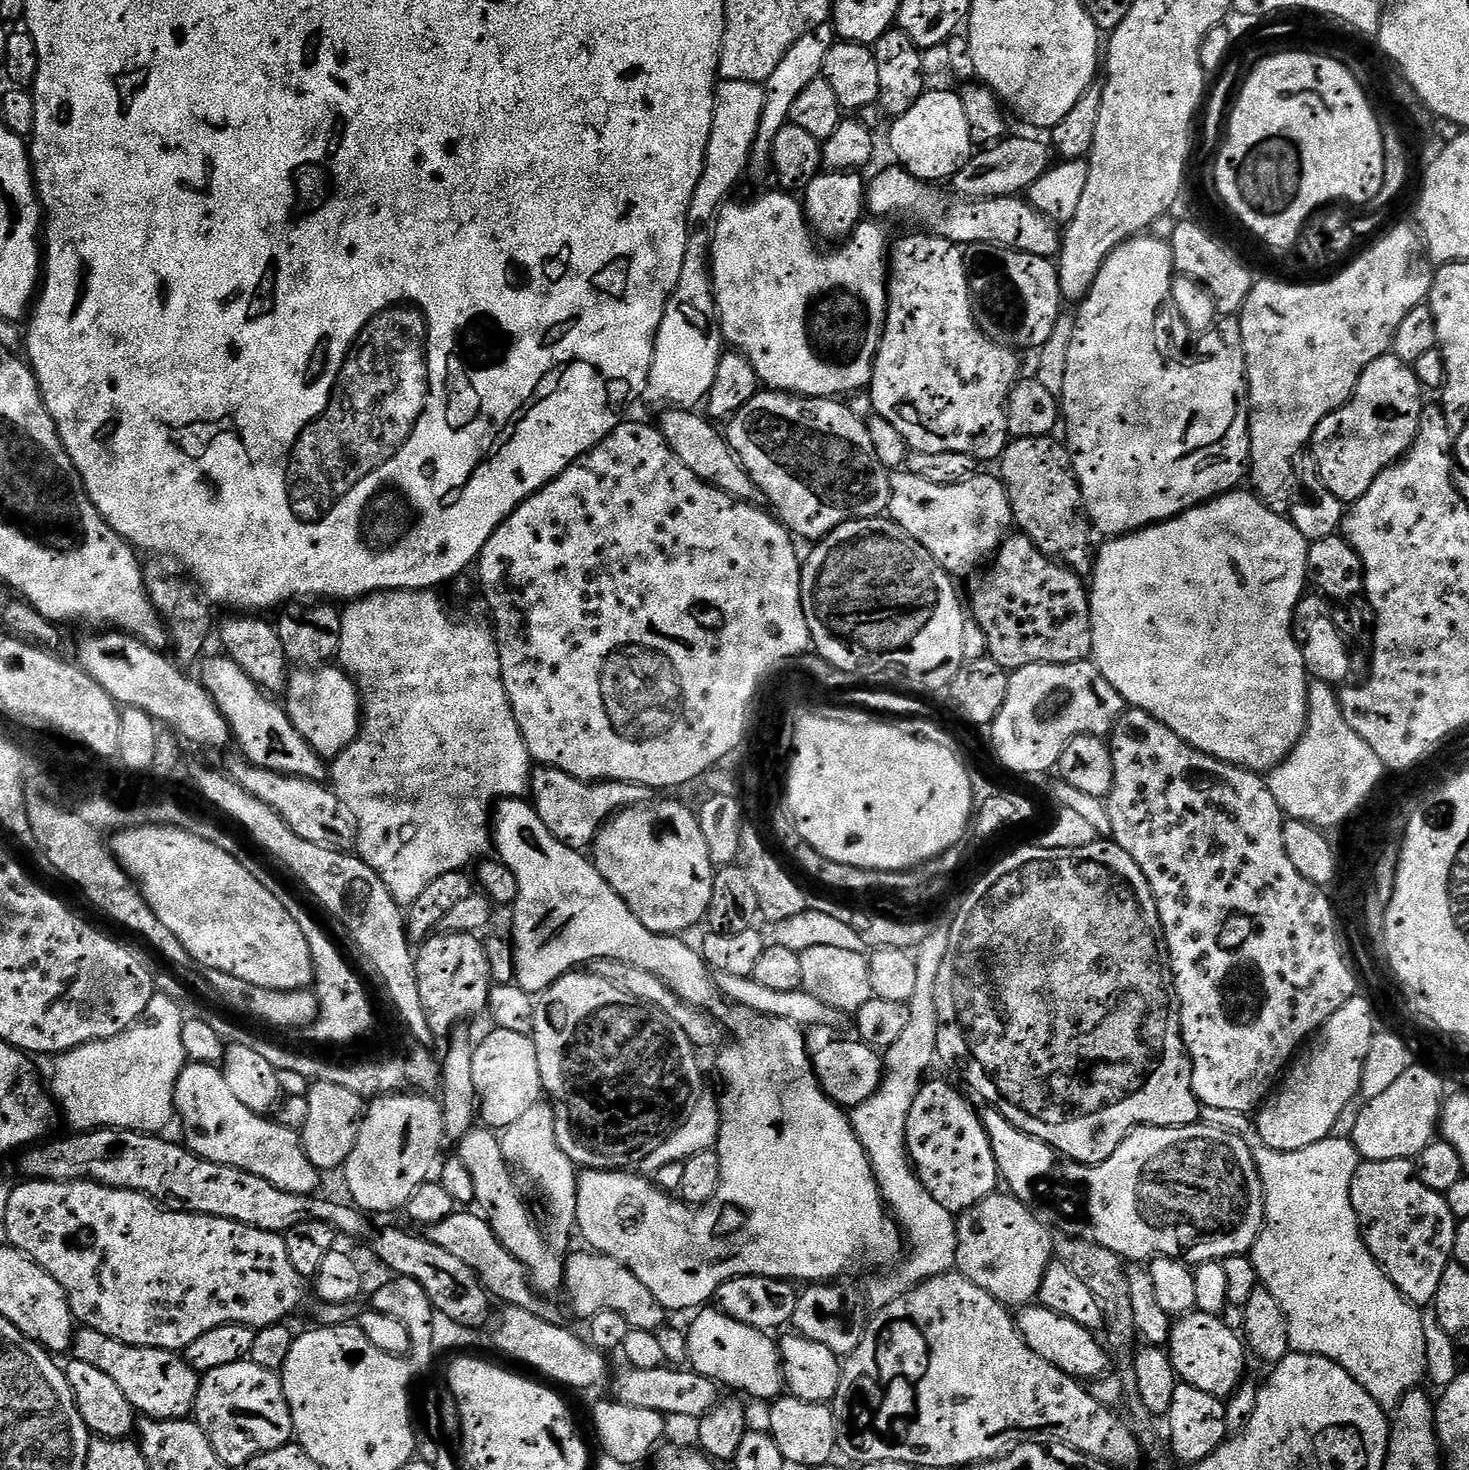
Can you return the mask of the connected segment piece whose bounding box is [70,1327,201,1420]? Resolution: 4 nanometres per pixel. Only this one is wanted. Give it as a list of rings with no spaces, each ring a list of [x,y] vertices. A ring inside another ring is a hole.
[[[81,1327],[73,1335],[71,1355],[75,1359],[102,1370],[126,1394],[126,1402],[141,1417],[150,1420],[182,1420],[193,1415],[198,1398],[201,1373],[190,1367],[179,1352],[146,1346],[130,1346],[110,1338],[99,1330]]]

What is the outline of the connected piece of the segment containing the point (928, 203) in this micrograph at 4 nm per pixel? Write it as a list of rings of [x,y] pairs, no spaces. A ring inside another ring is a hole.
[[[891,166],[892,168],[884,168],[880,173],[877,174],[866,188],[866,208],[869,213],[872,212],[873,217],[879,218],[881,221],[889,222],[888,220],[909,220],[912,224],[925,224],[925,229],[931,230],[935,235],[946,238],[950,242],[961,246],[969,246],[968,244],[996,244],[1000,248],[1013,248],[1016,252],[1025,252],[1026,254],[1034,254],[1038,258],[1046,258],[1052,260],[1053,258],[1059,257],[1060,254],[1060,242],[1062,239],[1061,229],[1058,227],[1057,221],[1051,220],[1049,216],[1043,216],[1034,205],[1029,204],[1027,199],[1021,198],[1019,195],[1015,196],[995,196],[994,198],[986,198],[985,200],[973,200],[971,198],[955,198],[951,200],[946,193],[943,192],[943,187],[933,186],[931,183],[925,182],[918,179],[917,176],[911,176],[909,172],[905,172],[903,168],[899,166]]]

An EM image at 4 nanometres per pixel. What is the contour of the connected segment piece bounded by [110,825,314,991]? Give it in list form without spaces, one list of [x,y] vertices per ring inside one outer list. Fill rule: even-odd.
[[[166,825],[117,831],[111,837],[110,847],[120,867],[128,873],[128,879],[144,895],[150,910],[154,910],[158,922],[162,922],[162,926],[166,926],[166,930],[182,942],[189,957],[197,960],[201,969],[226,971],[255,987],[276,991],[298,991],[313,983],[311,948],[298,922],[290,918],[282,902],[278,902],[278,898],[270,894],[270,890],[266,890],[266,886],[262,886],[262,882],[258,882],[258,878],[254,878],[242,862],[186,829]]]

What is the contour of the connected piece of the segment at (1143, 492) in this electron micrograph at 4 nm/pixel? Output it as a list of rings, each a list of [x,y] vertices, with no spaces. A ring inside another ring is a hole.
[[[1141,234],[1132,237],[1124,244],[1120,244],[1111,252],[1104,265],[1098,270],[1094,286],[1088,291],[1088,296],[1079,301],[1080,313],[1074,316],[1073,341],[1067,351],[1066,378],[1062,392],[1058,397],[1062,405],[1062,432],[1068,435],[1066,447],[1072,455],[1072,465],[1082,490],[1084,508],[1088,511],[1088,519],[1092,527],[1101,537],[1115,538],[1126,536],[1130,532],[1137,532],[1139,528],[1149,528],[1152,524],[1161,524],[1163,520],[1173,520],[1175,516],[1182,515],[1186,510],[1197,508],[1207,500],[1214,500],[1224,493],[1241,487],[1250,472],[1251,446],[1248,433],[1248,376],[1244,373],[1244,347],[1240,337],[1240,325],[1236,322],[1224,322],[1224,325],[1213,327],[1210,334],[1203,337],[1204,356],[1208,361],[1204,368],[1208,372],[1188,372],[1188,367],[1196,367],[1198,356],[1169,357],[1158,354],[1161,345],[1162,332],[1167,329],[1162,326],[1160,319],[1170,310],[1168,302],[1172,297],[1172,284],[1176,263],[1172,260],[1172,245],[1169,241],[1159,240],[1151,234]]]

